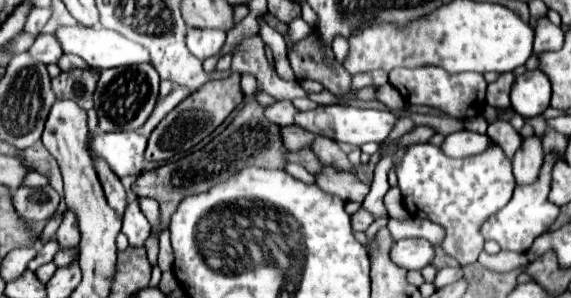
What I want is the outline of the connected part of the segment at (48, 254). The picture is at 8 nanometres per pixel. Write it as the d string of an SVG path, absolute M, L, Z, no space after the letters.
M50 240L50 242L46 242L46 244L42 246L42 250L38 252L38 256L36 256L36 258L34 258L34 260L28 264L28 268L30 268L30 270L36 270L36 268L40 268L42 264L46 264L46 262L52 262L58 250L60 250L60 246L58 246L58 242L56 242L56 240Z

